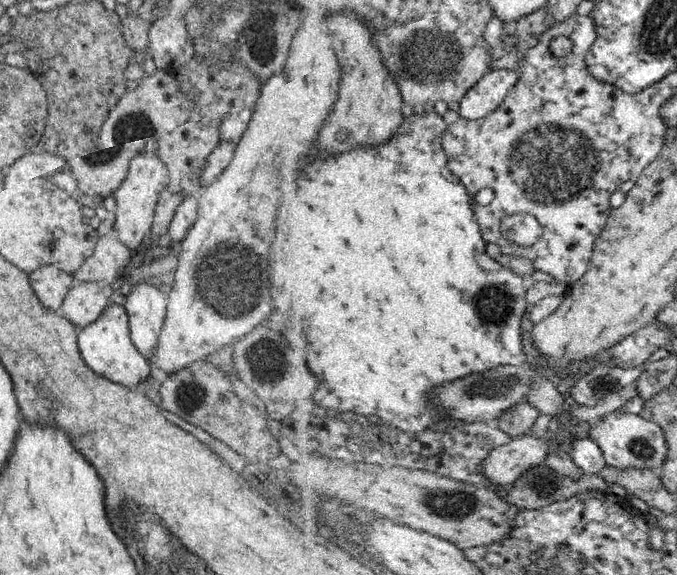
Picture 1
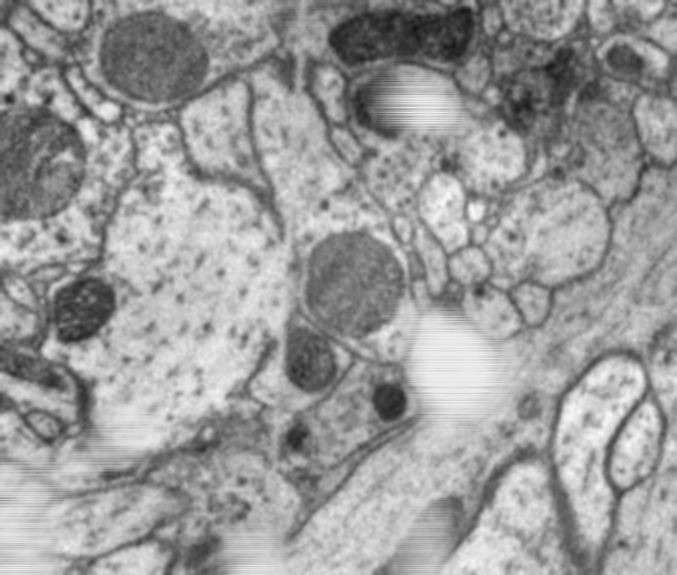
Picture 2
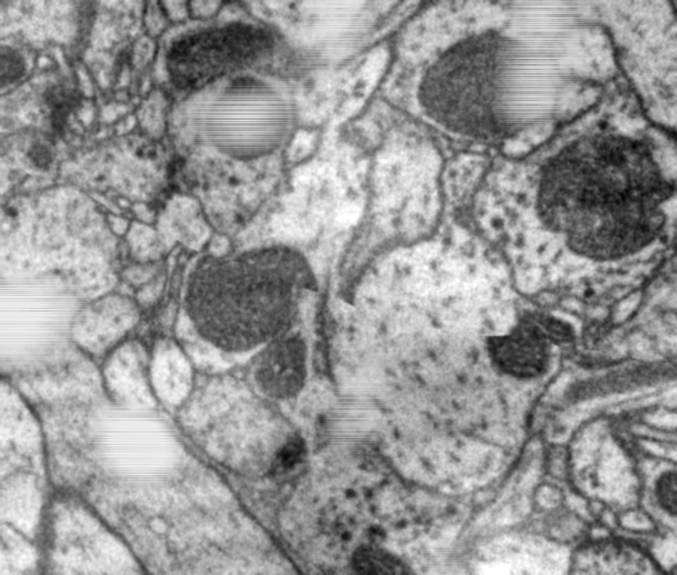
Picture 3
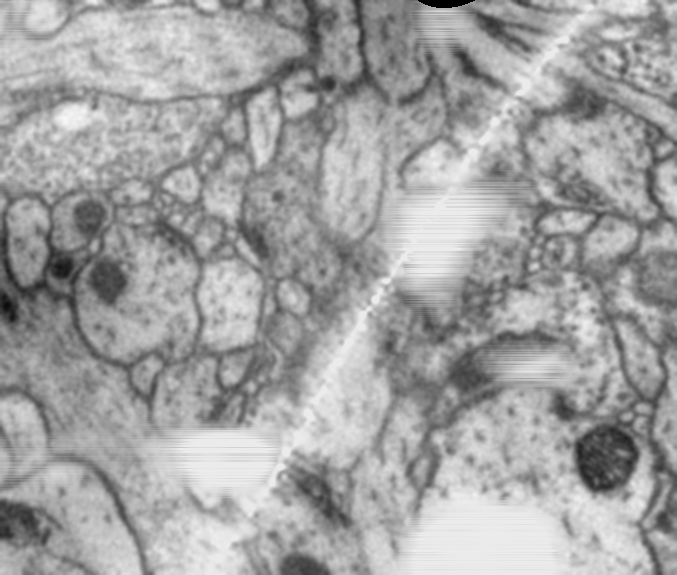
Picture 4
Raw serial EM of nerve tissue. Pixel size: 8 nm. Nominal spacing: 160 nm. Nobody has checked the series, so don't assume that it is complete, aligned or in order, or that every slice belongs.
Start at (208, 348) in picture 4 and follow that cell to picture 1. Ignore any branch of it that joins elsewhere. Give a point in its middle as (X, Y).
(134, 199)

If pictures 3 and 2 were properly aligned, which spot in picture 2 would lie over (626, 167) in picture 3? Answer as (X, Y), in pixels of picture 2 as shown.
(0, 130)

